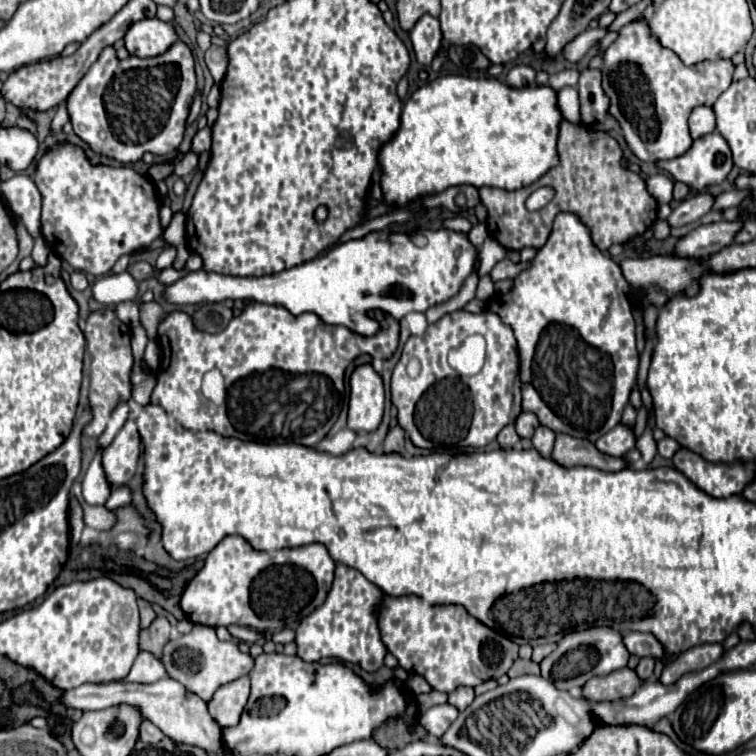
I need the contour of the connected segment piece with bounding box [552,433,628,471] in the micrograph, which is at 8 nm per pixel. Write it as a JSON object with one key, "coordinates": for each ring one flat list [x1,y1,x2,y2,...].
{"coordinates":[[566,433,556,435,552,459,564,467,574,467,574,465,590,465,602,471,620,471,626,465,624,459,620,457,606,457,604,453,598,453,596,445,586,441,586,439,574,439,566,437]]}

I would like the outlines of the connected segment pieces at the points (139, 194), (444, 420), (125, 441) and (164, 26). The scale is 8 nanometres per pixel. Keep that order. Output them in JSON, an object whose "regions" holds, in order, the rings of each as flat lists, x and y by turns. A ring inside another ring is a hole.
{"regions":[[[70,141,52,145,36,163,36,171,32,181,40,189,42,195,42,235,58,257,62,257,70,267,80,269,82,273,90,275,108,275,114,263,122,257,132,253,138,247,148,247,154,239,162,235,160,223,160,197,156,185,146,177,140,175,130,165,102,165,92,163,86,151]],[[460,309,428,325,422,337,410,335,392,373,392,403,398,409,398,425,408,433,410,441,416,447,436,449,444,445,452,449,482,449,520,415,520,385,522,383,518,379,518,347,514,331,492,311,476,315],[472,333,480,333,486,339,486,363,480,375,458,379,456,371,448,365,448,351],[410,359,420,361,420,375,416,379,410,379,406,373]],[[132,419,126,421,110,447,102,453,102,465,112,485,126,485,138,471,142,459,142,441]],[[152,17,130,25,124,35,124,47,136,57,156,57,164,53,176,39,178,37,168,23]]]}

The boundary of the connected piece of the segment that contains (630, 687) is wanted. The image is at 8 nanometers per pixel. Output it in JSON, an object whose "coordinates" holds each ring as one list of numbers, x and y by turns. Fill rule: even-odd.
{"coordinates":[[622,667,606,677,592,677,584,685,584,697,592,701,616,701,630,697,644,681,636,675,634,669]]}

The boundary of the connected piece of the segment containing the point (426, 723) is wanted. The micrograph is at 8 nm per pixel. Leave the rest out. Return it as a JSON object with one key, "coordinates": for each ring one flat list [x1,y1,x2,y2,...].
{"coordinates":[[436,705,430,707,426,713,420,715,420,725,436,737,442,737,442,733,446,733,446,729,456,721,458,717,458,709,452,705]]}

